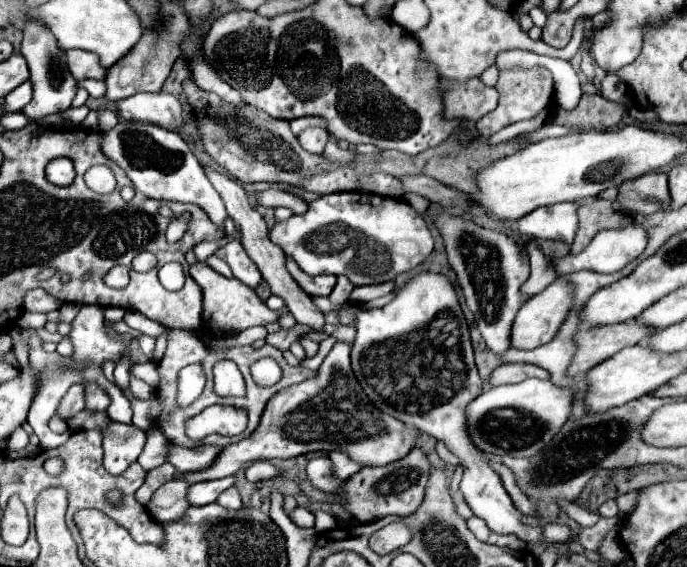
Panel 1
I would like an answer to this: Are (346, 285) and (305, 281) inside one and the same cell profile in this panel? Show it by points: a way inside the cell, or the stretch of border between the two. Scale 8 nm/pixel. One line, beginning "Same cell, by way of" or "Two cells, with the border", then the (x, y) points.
Two cells, with the border (328, 296), (331, 294), (331, 291), (335, 288), (336, 276)

